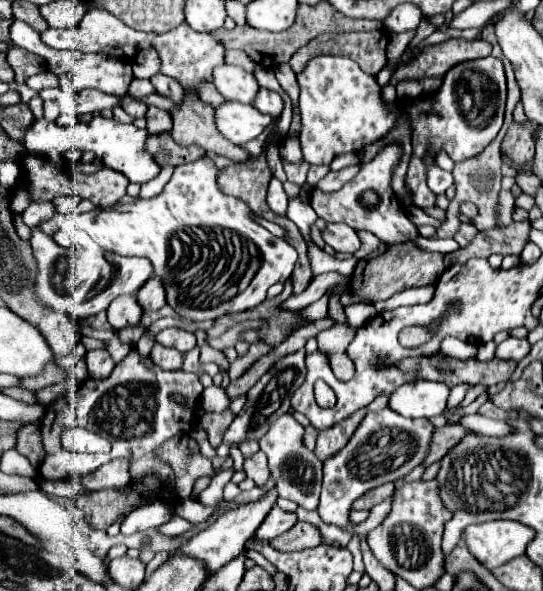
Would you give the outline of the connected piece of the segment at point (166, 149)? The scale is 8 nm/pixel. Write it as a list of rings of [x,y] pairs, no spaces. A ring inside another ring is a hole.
[[[170,134],[148,136],[148,140],[146,140],[146,150],[148,150],[148,154],[156,160],[156,164],[158,164],[160,168],[186,164],[186,162],[190,162],[190,160],[194,160],[194,158],[200,158],[200,154],[204,154],[202,148],[196,148],[196,146],[184,148],[184,146],[176,144]]]

